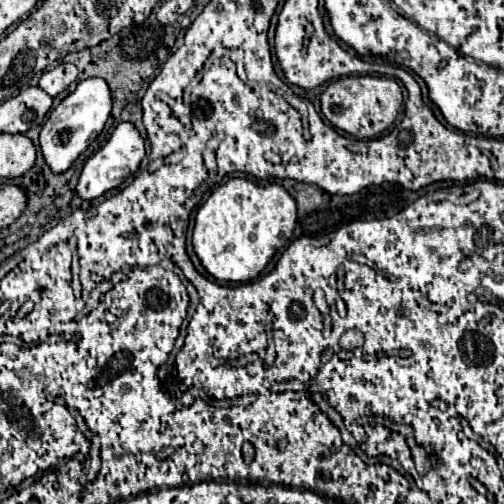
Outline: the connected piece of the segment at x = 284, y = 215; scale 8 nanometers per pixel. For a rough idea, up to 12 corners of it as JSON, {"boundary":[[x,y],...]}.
{"boundary":[[232,178],[194,220],[220,282],[250,282],[284,248],[296,202]]}

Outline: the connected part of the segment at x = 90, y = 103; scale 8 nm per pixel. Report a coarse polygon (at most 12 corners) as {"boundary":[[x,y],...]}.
{"boundary":[[82,80],[40,132],[44,162],[66,172],[102,132],[112,96]]}

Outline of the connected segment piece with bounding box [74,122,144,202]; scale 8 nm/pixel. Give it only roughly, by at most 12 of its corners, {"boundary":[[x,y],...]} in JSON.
{"boundary":[[130,122],[86,164],[74,196],[96,200],[132,176],[144,140]]}

